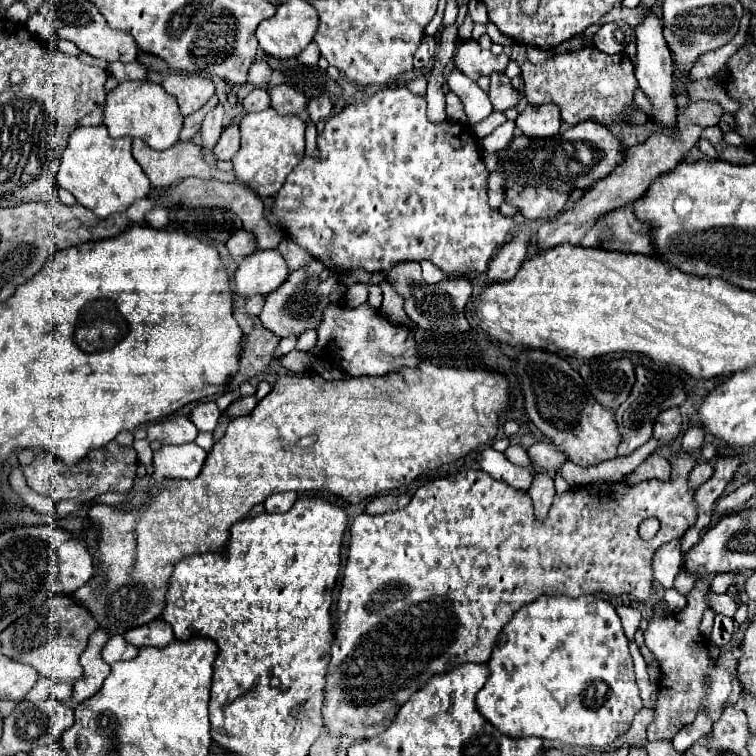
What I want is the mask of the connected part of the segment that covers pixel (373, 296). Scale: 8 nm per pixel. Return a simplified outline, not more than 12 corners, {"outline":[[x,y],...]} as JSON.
{"outline":[[374,284],[368,286],[367,302],[379,309],[382,304],[382,290]]}

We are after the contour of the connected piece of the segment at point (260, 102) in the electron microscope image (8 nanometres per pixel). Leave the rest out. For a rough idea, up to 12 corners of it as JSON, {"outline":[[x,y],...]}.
{"outline":[[254,88],[242,106],[246,112],[270,108],[266,88]]}

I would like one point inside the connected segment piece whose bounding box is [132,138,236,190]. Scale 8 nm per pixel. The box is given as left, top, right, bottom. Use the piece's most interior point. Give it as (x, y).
(184, 159)

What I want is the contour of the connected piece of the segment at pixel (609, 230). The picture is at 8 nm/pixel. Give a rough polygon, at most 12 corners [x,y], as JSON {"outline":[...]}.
{"outline":[[632,206],[598,220],[580,246],[652,254]]}

